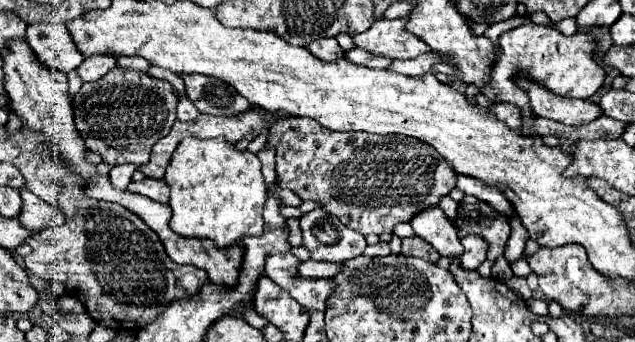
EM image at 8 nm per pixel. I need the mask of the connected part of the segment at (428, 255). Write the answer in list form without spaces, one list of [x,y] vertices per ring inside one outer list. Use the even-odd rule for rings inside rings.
[[[407,237],[403,239],[401,243],[401,253],[407,255],[407,257],[419,257],[419,259],[425,259],[425,261],[431,261],[431,263],[437,263],[439,261],[439,253],[433,251],[433,247],[429,247],[429,243],[425,243],[421,237]]]

